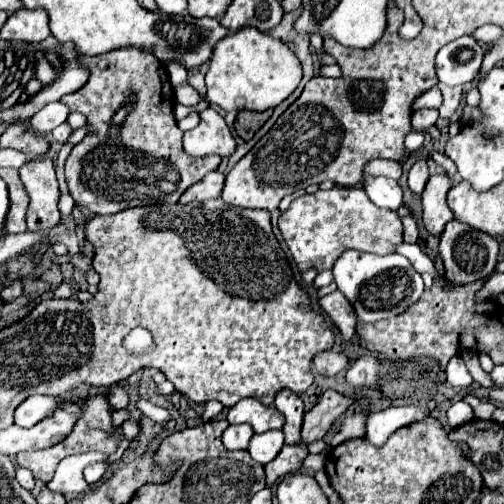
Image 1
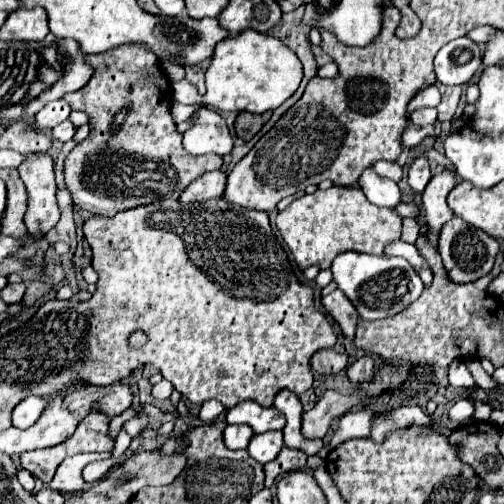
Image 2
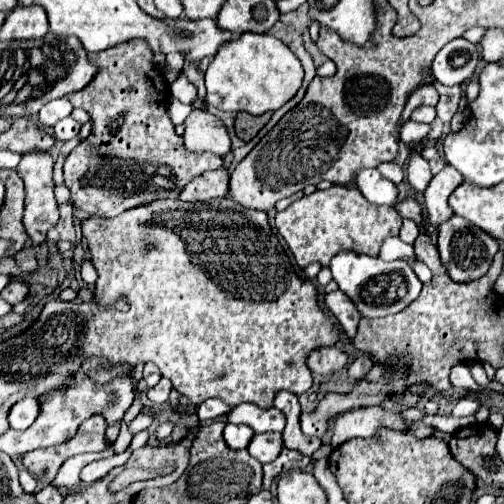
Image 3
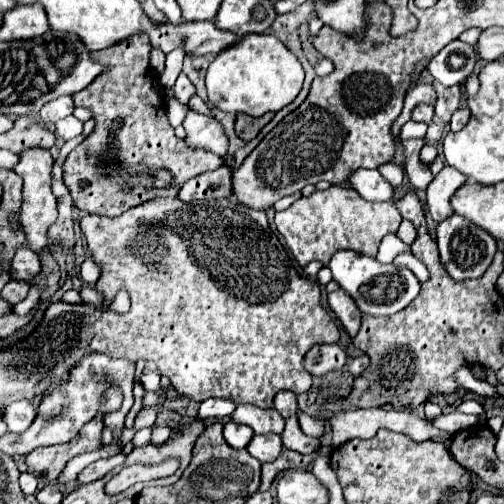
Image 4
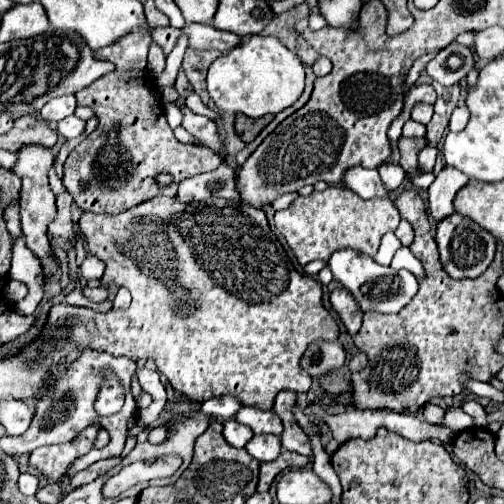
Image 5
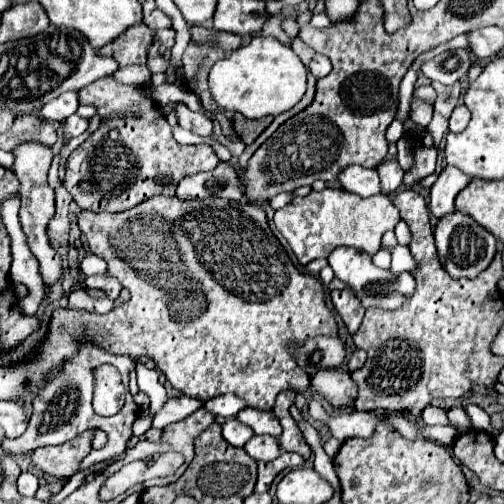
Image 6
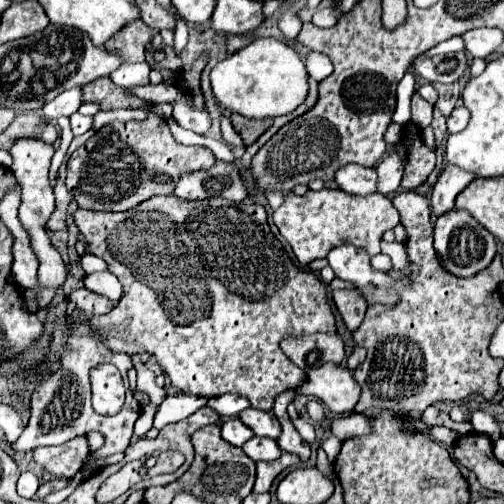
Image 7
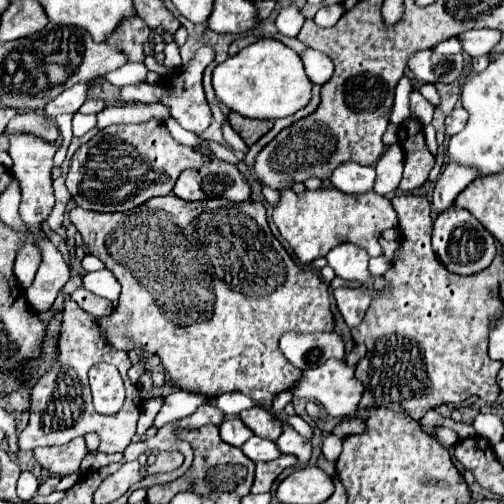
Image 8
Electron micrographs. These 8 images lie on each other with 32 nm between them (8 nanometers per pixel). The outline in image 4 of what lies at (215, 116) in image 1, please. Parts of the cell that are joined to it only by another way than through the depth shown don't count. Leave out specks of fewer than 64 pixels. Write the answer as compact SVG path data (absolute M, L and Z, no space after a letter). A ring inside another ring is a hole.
M190 110L182 126L186 130L184 142L188 144L188 148L208 150L218 156L228 154L228 136L224 134L222 124L214 116Z

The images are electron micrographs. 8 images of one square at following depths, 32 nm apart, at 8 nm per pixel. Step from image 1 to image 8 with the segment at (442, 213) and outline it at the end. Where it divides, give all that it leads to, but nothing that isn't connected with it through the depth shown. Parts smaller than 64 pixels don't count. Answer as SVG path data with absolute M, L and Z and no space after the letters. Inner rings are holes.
M446 164L444 172L438 176L436 186L434 186L434 196L432 196L432 208L440 214L448 210L448 206L454 204L456 196L460 190L464 190L466 184L470 184L478 176L476 170L464 168L460 164Z

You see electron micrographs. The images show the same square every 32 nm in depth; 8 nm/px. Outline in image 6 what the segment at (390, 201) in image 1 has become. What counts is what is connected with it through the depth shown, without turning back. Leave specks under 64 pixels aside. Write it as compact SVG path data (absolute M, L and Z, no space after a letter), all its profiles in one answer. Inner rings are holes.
M348 166L348 168L344 168L340 172L340 184L342 184L344 190L354 192L354 194L358 194L362 198L382 194L378 172L370 170L370 168L364 168L364 166Z

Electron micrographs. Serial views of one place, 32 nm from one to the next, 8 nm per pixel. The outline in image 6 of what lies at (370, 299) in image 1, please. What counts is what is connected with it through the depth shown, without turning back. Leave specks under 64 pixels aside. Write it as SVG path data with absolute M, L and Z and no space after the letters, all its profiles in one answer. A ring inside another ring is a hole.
M344 246L342 248L336 248L328 256L328 264L334 270L334 276L338 280L342 280L356 294L356 298L362 302L364 308L396 310L416 290L416 284L414 284L414 276L412 274L408 274L408 272L394 274L392 270L378 268L378 266L374 266L372 258L366 252L360 252L356 248L344 248Z

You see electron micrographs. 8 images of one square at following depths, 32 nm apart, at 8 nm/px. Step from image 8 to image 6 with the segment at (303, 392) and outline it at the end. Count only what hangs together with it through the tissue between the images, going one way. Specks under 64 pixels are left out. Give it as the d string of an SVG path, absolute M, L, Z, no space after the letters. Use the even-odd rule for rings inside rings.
M320 370L312 376L310 388L320 392L332 408L348 408L356 398L356 384L346 370Z

